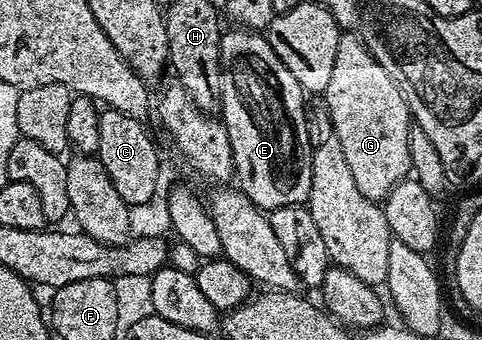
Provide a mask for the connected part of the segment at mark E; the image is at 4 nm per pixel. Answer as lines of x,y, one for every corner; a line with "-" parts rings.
233,26
230,29
230,32
228,29
222,31
221,34
221,107
219,116
227,130
227,138
231,142
236,183
241,191
245,193
245,196
251,198
253,205
262,210
272,210
283,206
291,206
292,204
304,205
311,194
311,158
315,147
314,141
312,139
309,141
309,120
305,117
307,93
304,88
299,86
299,82
295,82
291,70
287,70
287,66
283,66
283,62
275,54
275,50
271,50
268,35
240,26

